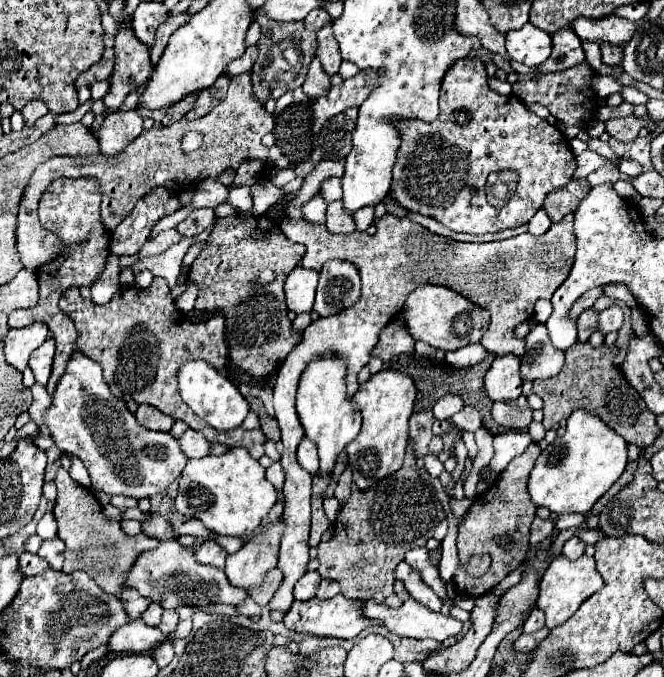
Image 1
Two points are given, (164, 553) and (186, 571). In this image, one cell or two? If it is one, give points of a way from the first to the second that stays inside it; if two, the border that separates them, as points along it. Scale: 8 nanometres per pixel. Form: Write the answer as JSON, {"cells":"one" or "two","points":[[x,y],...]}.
{"cells":"one","points":[[179,558]]}

